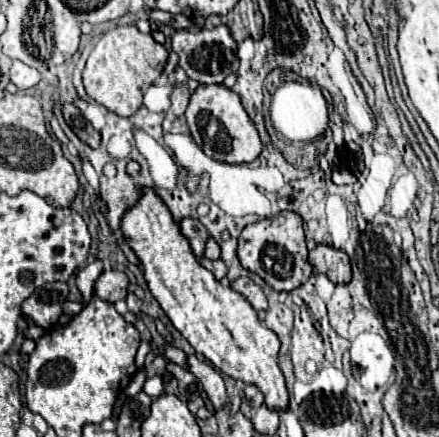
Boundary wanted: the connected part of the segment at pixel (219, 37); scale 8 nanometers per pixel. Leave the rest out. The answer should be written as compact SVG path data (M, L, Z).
M218 25L214 29L202 29L198 33L176 31L172 37L172 49L180 57L180 67L186 71L188 79L198 83L222 83L226 75L238 71L238 57L236 57L236 41L226 25Z

